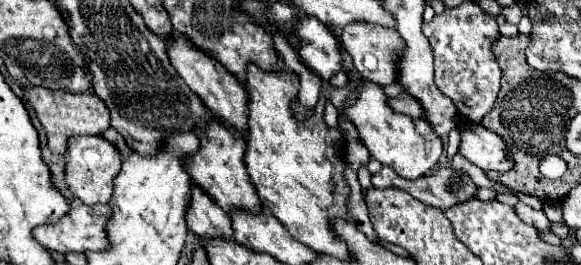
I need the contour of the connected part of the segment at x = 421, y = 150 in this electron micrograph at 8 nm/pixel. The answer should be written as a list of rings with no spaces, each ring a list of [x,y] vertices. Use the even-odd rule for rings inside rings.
[[[364,79],[360,81],[358,95],[360,95],[358,101],[352,107],[344,109],[344,115],[358,127],[370,155],[376,157],[382,165],[392,167],[404,179],[414,181],[418,177],[428,175],[436,167],[436,163],[442,155],[442,141],[438,135],[432,133],[428,121],[422,117],[412,119],[408,115],[394,113],[386,105],[388,97],[384,95],[384,91],[378,85],[368,83]]]

